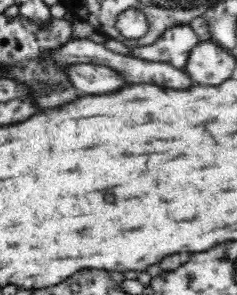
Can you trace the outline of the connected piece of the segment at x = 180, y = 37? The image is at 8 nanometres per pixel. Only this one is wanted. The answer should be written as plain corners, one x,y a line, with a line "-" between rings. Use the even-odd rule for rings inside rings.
189,24
173,26
166,29
151,45
129,48
125,55
171,64
185,72
190,51
198,43
199,38

